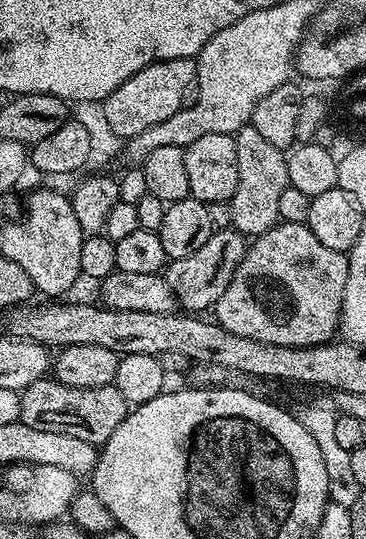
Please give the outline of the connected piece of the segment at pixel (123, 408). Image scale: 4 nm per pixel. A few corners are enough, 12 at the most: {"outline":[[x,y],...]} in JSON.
{"outline":[[48,376],[21,391],[19,421],[102,447],[129,413],[114,384]]}

